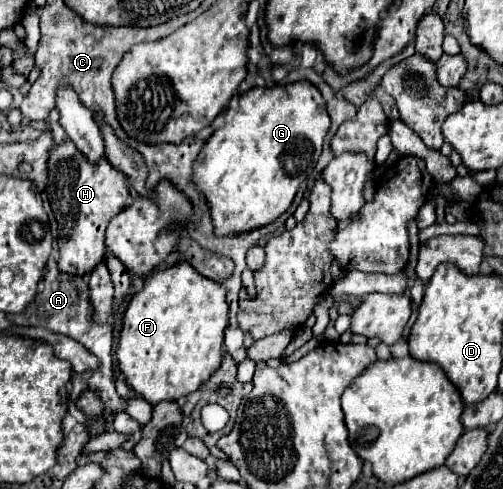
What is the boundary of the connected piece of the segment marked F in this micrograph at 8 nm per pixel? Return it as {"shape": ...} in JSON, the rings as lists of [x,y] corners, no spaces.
{"shape":[[[178,262],[164,270],[154,270],[144,278],[144,288],[136,292],[124,312],[118,338],[116,360],[130,388],[156,406],[162,400],[180,400],[198,390],[222,360],[224,328],[228,326],[228,302],[222,284],[198,274],[190,262]]]}

